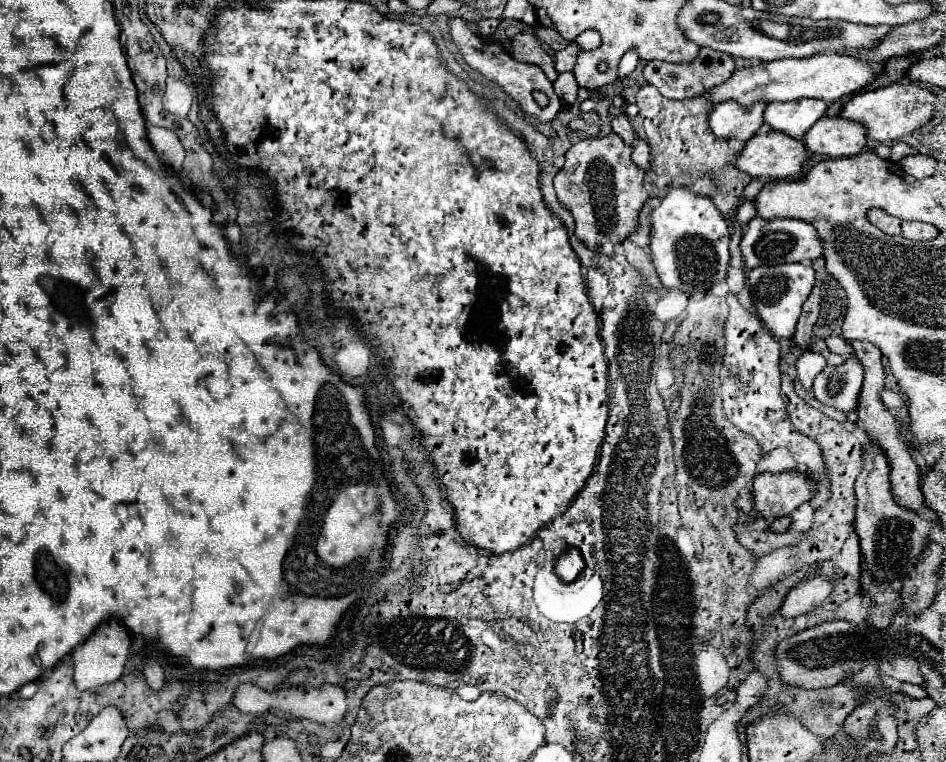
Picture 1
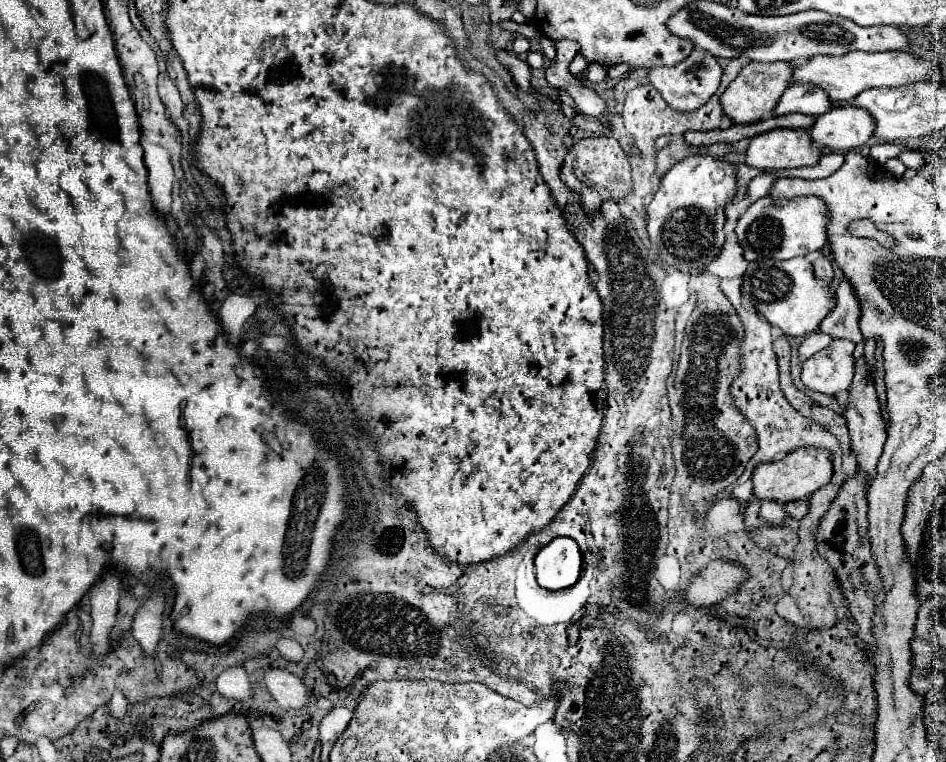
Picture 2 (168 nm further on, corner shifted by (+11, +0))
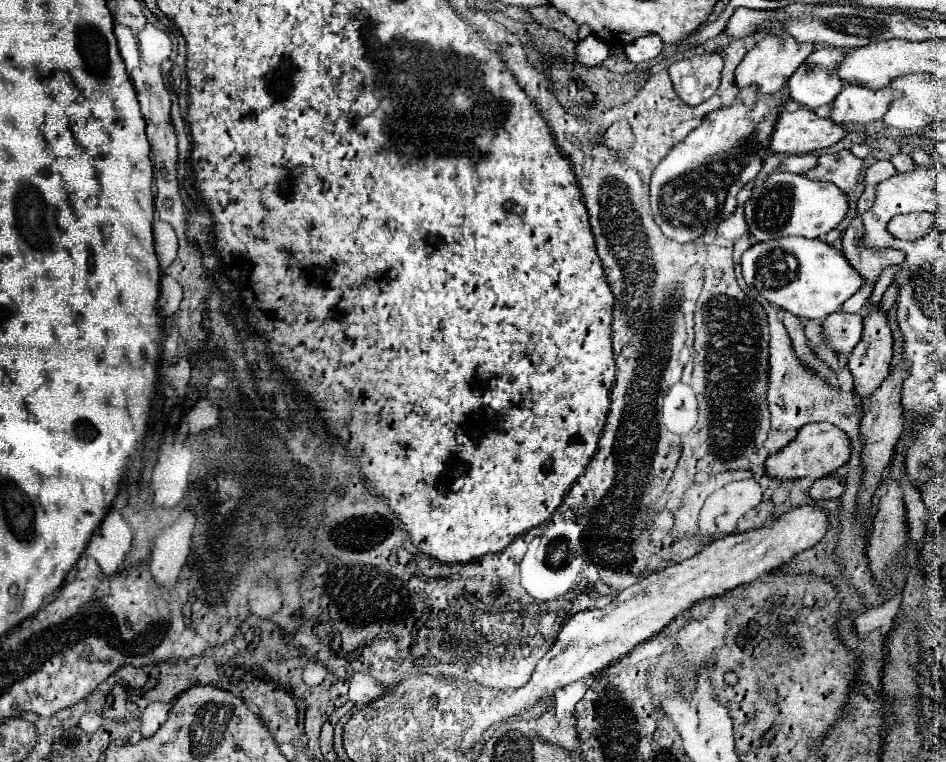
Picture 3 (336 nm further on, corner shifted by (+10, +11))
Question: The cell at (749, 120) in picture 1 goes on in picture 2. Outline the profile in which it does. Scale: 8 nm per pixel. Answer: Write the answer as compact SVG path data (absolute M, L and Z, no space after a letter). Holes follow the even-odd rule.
M752 61L752 63L748 63L720 97L724 115L730 121L740 123L740 125L750 125L750 123L762 121L762 119L770 119L772 107L778 103L780 95L788 87L788 75L792 75L790 63L782 63L782 61L776 61L776 63L756 63L756 61Z

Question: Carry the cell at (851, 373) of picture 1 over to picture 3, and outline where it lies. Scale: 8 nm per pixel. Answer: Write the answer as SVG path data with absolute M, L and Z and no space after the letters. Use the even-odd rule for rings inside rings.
M833 312L823 322L827 344L837 352L845 354L855 348L863 330L863 316L851 312Z

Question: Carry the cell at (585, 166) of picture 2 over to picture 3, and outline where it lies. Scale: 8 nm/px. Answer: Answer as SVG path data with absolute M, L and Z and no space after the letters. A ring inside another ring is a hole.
M627 120L613 122L605 132L605 144L613 150L625 152L631 148L631 142L633 142L633 134L631 134L631 126Z

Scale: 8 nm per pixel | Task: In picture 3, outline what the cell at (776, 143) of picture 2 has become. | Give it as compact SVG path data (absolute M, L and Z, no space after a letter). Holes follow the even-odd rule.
M809 108L783 112L775 126L769 150L777 154L809 154L837 144L847 134L831 118L819 118Z

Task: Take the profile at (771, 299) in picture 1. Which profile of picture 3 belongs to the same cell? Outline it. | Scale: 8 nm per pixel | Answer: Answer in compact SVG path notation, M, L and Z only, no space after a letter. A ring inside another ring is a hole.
M783 236L777 240L757 242L745 250L741 266L745 282L761 296L807 320L821 320L831 312L837 312L843 302L863 286L863 276L849 264L845 254L819 238L809 240L803 236Z

